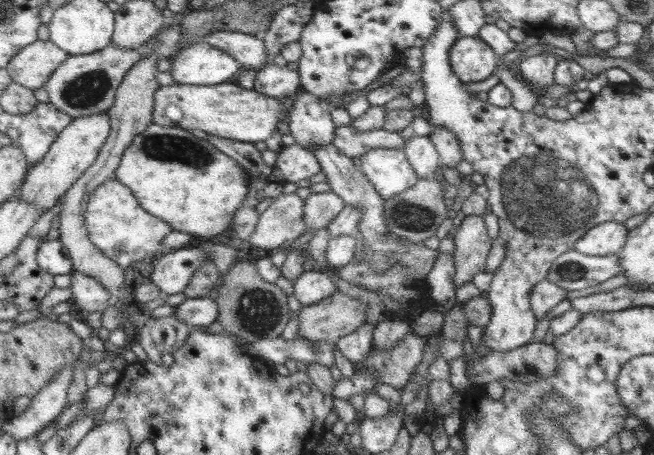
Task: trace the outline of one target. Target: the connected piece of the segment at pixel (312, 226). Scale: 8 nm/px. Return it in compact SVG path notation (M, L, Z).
M334 191L324 194L312 193L303 200L302 220L304 220L304 234L312 232L312 236L327 227L345 206L344 199Z

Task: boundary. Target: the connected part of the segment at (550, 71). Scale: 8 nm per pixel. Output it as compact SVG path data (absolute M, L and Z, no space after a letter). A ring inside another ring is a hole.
M542 53L535 56L526 56L522 61L517 62L520 68L522 79L531 82L536 88L552 85L554 81L555 68L558 64L559 57L553 53Z

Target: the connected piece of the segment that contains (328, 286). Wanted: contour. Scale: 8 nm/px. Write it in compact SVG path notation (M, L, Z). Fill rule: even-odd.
M304 271L293 282L294 296L302 306L313 305L338 291L326 272Z

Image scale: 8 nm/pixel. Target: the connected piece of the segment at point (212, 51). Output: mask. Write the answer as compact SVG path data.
M202 41L175 54L169 73L178 84L210 86L233 81L240 66L226 51Z

